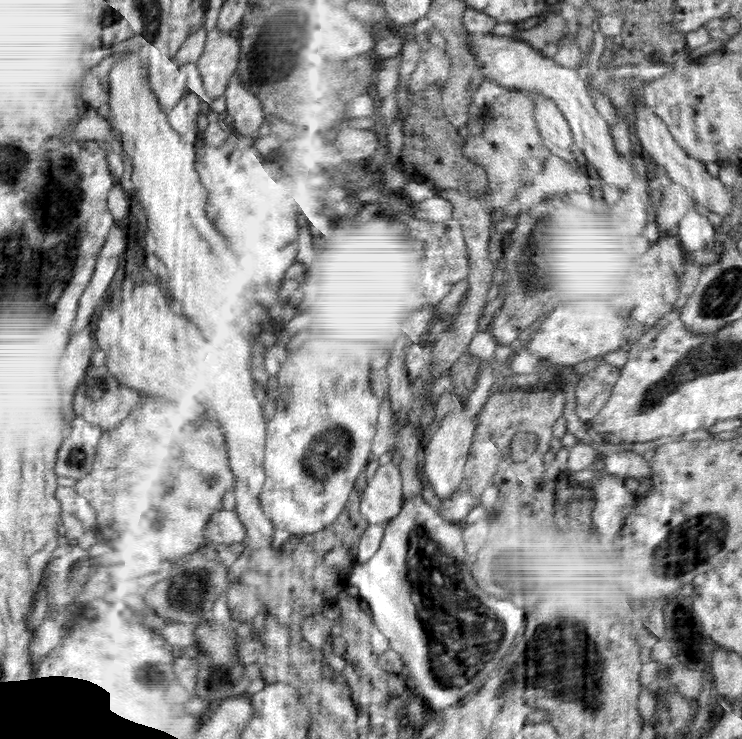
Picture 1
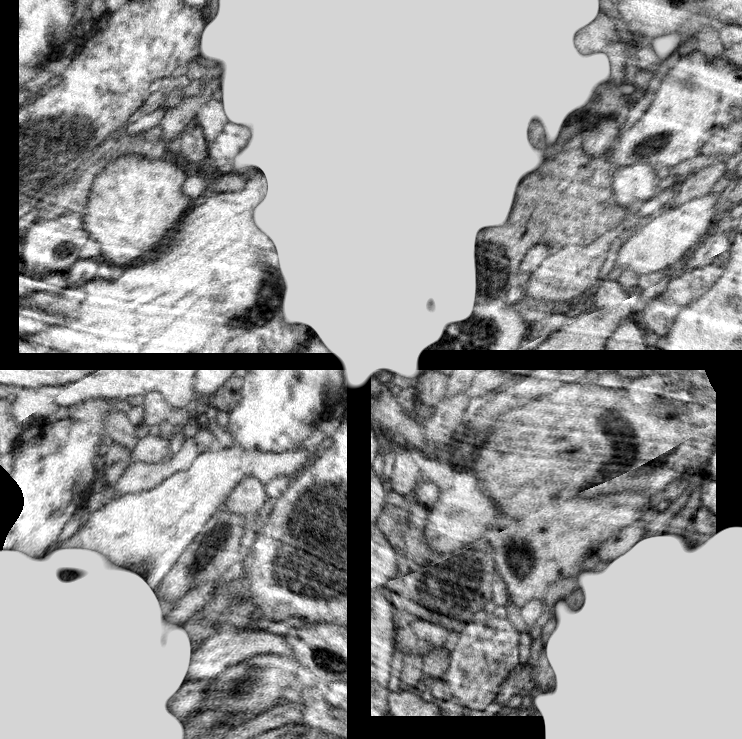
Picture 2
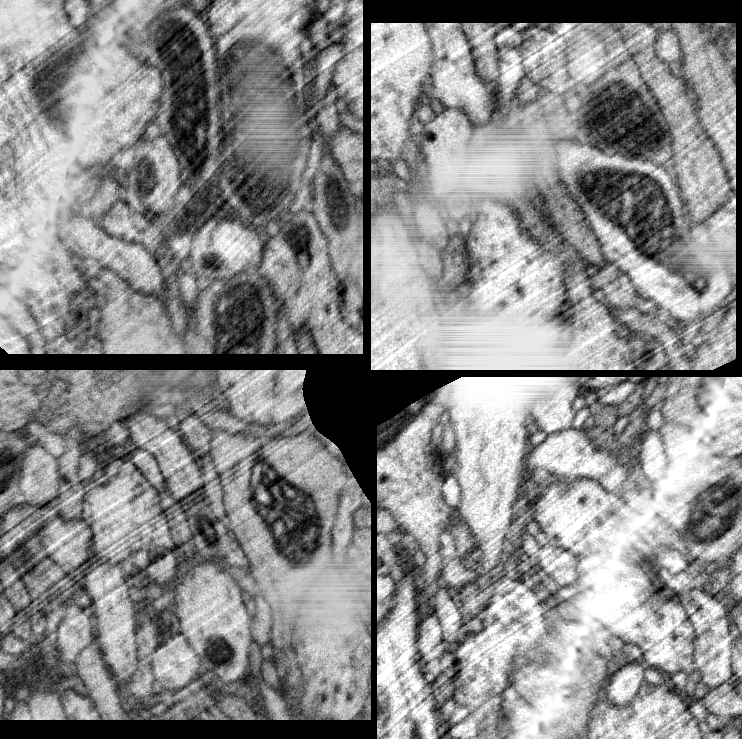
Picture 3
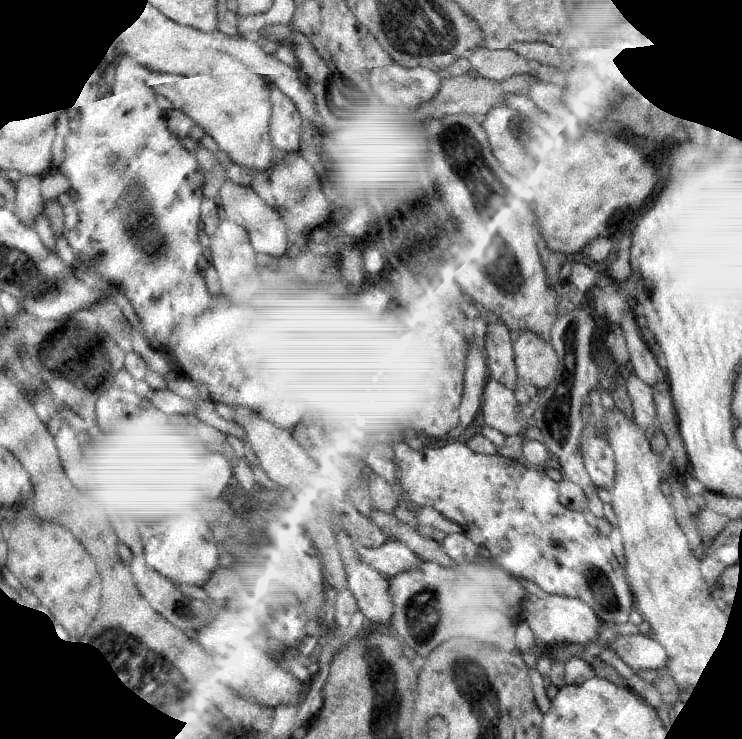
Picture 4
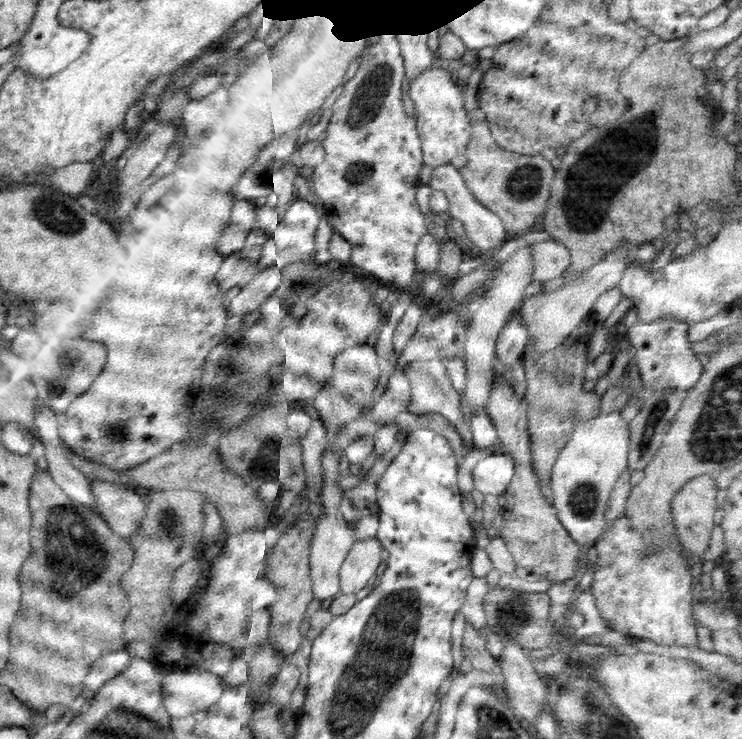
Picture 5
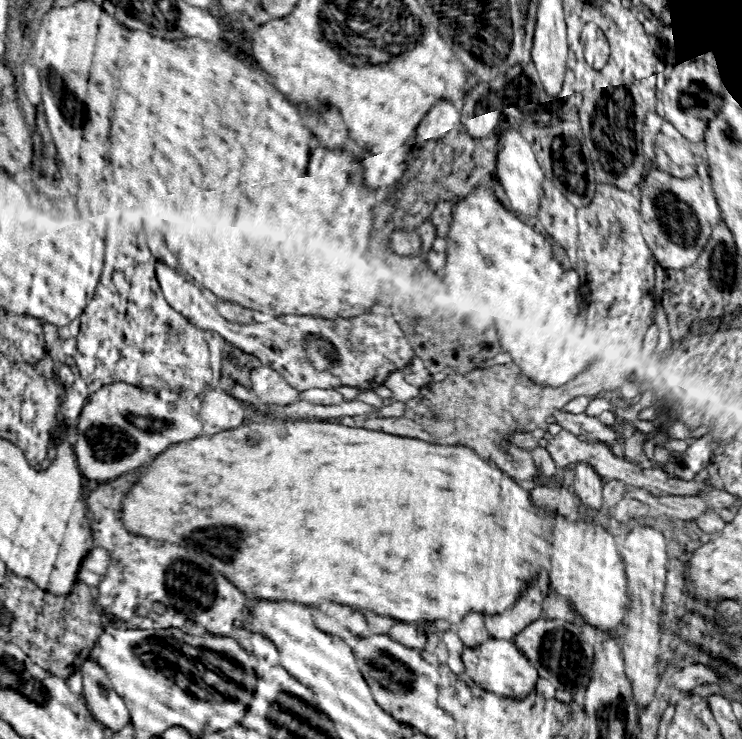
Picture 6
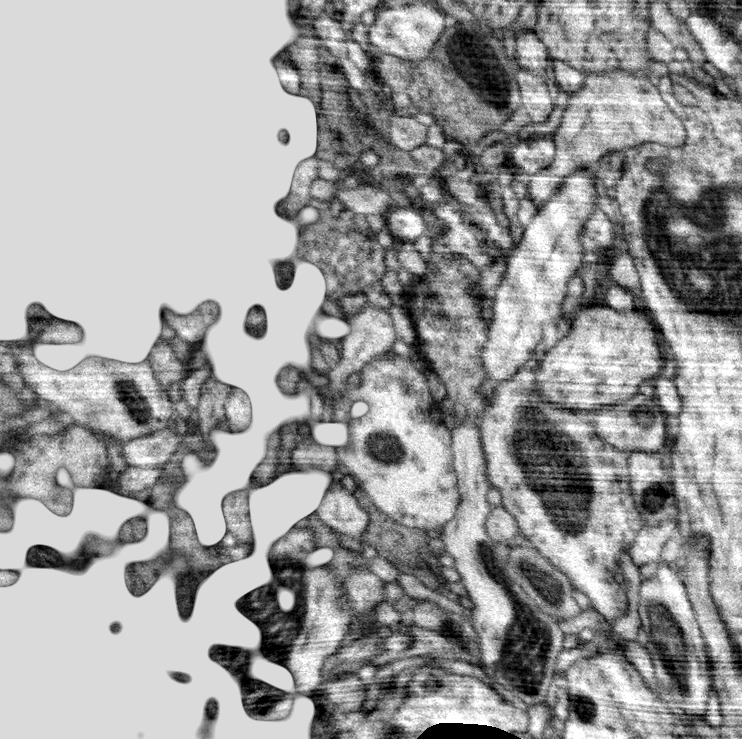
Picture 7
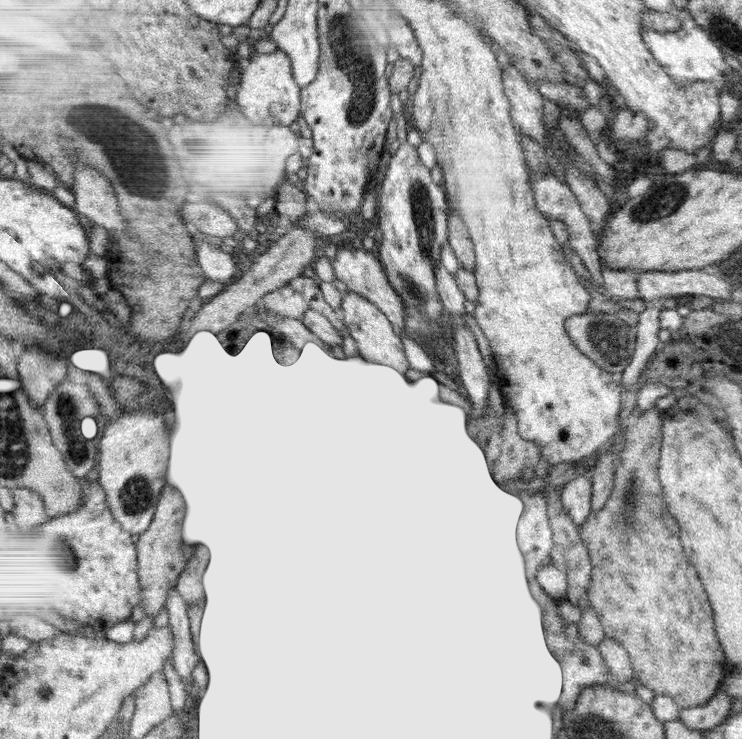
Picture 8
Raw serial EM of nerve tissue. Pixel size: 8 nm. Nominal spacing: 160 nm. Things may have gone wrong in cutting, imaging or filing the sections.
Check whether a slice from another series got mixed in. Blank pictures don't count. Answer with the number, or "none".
6

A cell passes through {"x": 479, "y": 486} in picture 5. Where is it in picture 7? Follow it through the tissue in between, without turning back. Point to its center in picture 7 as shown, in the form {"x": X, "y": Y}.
{"x": 157, "y": 450}

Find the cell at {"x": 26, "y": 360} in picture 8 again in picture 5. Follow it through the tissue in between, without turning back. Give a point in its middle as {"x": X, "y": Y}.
{"x": 662, "y": 360}

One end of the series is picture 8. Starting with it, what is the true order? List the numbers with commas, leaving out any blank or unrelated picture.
8, 5, 4, 3, 2, 7, 1

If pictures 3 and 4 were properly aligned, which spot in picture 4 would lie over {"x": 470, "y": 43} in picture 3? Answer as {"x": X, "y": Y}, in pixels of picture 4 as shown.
{"x": 239, "y": 384}

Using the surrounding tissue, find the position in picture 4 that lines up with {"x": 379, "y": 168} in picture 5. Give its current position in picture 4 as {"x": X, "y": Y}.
{"x": 521, "y": 533}

